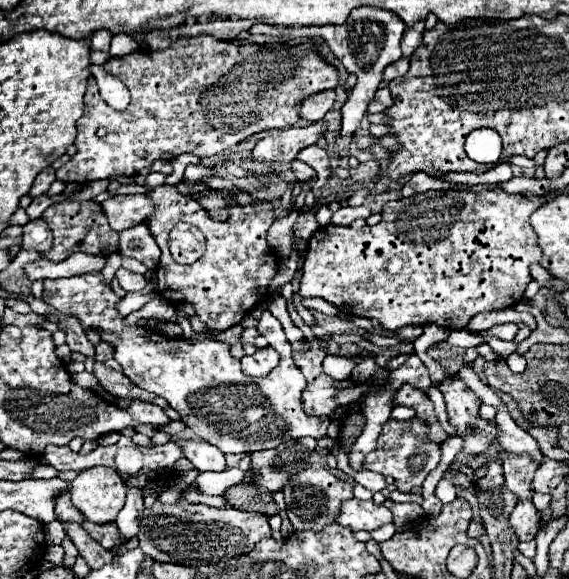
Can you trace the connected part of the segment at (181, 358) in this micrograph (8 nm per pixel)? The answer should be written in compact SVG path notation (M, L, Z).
M102 273L44 281L42 293L42 299L56 311L78 317L84 329L96 329L102 341L114 349L114 359L124 367L126 377L138 387L164 397L200 439L216 445L222 453L254 453L278 447L282 439L320 439L326 435L330 419L308 417L302 411L300 395L306 381L292 359L292 349L282 325L270 311L263 311L257 329L245 328L238 341L252 343L260 334L280 355L278 367L270 375L254 379L240 371L240 361L230 355L231 345L228 343L212 339L168 339L154 329L126 325L116 309L118 297L120 295L112 291Z

